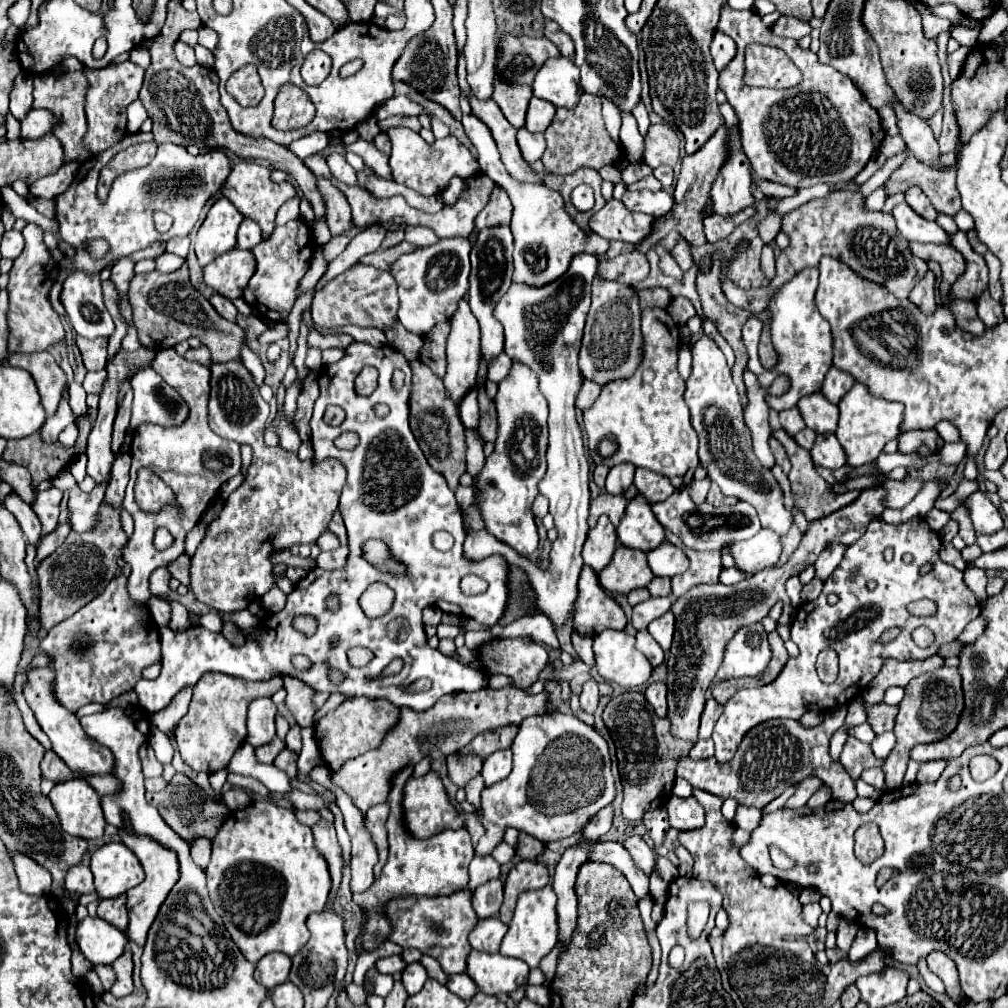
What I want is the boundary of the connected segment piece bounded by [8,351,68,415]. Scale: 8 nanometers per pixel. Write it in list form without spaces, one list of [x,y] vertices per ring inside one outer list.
[[[38,351],[38,353],[14,353],[8,355],[8,363],[12,367],[26,369],[32,379],[36,381],[38,393],[42,397],[42,405],[46,409],[46,415],[56,413],[62,395],[68,387],[66,373],[60,369],[60,365],[54,361],[54,357],[48,351]]]

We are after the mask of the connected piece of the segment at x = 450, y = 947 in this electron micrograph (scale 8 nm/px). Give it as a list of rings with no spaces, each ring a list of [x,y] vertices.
[[[458,891],[446,897],[398,897],[388,901],[386,911],[394,925],[390,941],[402,945],[404,949],[416,947],[424,955],[434,957],[446,975],[466,971],[466,957],[470,953],[468,933],[478,923],[470,891]]]

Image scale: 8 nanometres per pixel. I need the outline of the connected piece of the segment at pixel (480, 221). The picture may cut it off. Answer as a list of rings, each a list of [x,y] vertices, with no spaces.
[[[496,187],[490,195],[488,205],[484,207],[482,213],[476,217],[476,229],[488,229],[488,227],[500,227],[500,225],[510,225],[510,215],[512,215],[512,203],[502,187]]]

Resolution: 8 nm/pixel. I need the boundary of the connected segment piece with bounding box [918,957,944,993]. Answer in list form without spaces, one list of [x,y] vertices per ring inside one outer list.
[[[920,957],[920,959],[918,959],[918,971],[920,971],[920,975],[922,975],[924,981],[926,981],[926,985],[928,985],[932,991],[936,991],[936,993],[944,993],[944,985],[942,985],[940,977],[934,975],[932,971],[928,971],[926,957]]]

